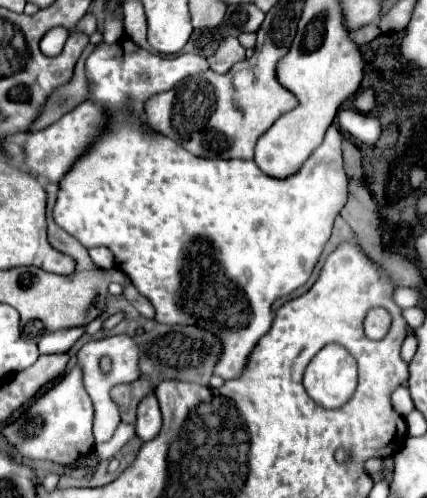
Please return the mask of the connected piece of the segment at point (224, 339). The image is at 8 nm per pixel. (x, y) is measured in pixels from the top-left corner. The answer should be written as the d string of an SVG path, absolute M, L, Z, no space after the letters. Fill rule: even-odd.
M122 36L118 42L114 44L106 44L100 42L96 44L94 52L88 56L86 60L86 78L90 84L90 96L88 100L98 102L100 106L104 106L104 114L106 116L106 126L104 132L100 132L96 136L96 140L92 142L92 146L72 164L72 168L64 174L64 178L60 180L60 188L58 188L58 198L52 210L54 222L64 228L68 234L72 234L74 238L78 238L86 248L94 248L94 246L104 246L114 254L114 264L118 270L122 270L130 282L136 286L136 290L148 298L154 308L156 308L156 322L160 324L190 324L190 326L198 326L210 334L214 334L220 342L222 342L222 354L214 366L214 374L230 380L240 376L244 362L248 358L248 354L252 352L252 348L256 346L256 342L270 330L272 324L272 304L286 294L292 294L296 288L304 286L308 282L308 278L312 276L312 270L324 250L324 244L330 238L330 230L334 224L336 214L340 212L340 208L346 202L346 184L348 178L344 174L342 168L342 152L340 152L340 144L344 140L344 136L340 134L338 128L330 126L326 132L324 142L312 152L312 156L304 162L304 166L300 168L298 174L290 176L288 180L276 180L266 176L252 160L204 160L204 158L196 158L192 154L188 154L182 146L178 146L176 142L172 142L170 138L164 138L152 130L148 130L146 126L146 110L144 110L144 102L148 98L152 98L154 94L160 94L164 90L174 88L182 78L204 72L208 68L208 62L204 58L200 58L197 54L176 54L176 56L164 56L164 54L153 54L140 48L138 44L134 44L128 36Z

